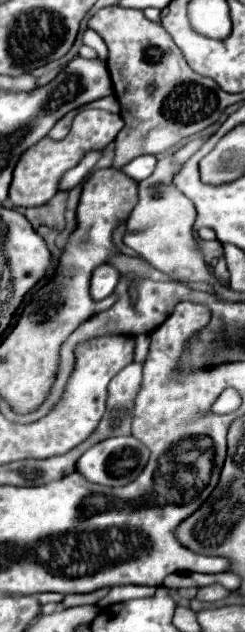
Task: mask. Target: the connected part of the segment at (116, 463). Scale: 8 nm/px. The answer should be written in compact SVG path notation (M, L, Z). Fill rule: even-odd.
M122 436L122 438L108 438L98 442L96 446L92 446L88 452L84 452L84 456L78 460L76 468L78 472L94 484L102 484L102 486L126 486L130 482L136 480L136 476L140 474L140 460L142 458L142 470L148 462L148 448L138 442L134 436Z

